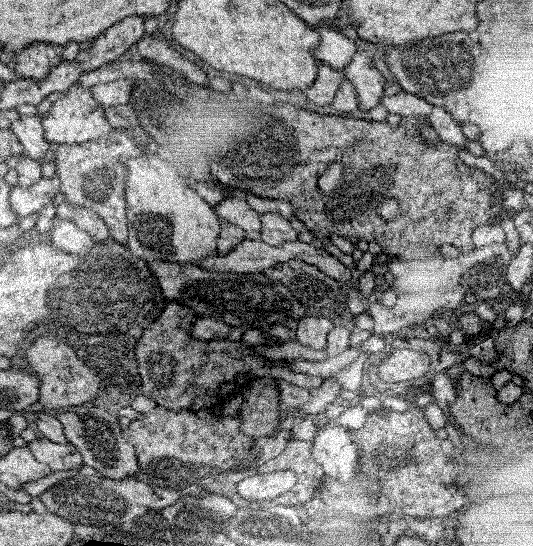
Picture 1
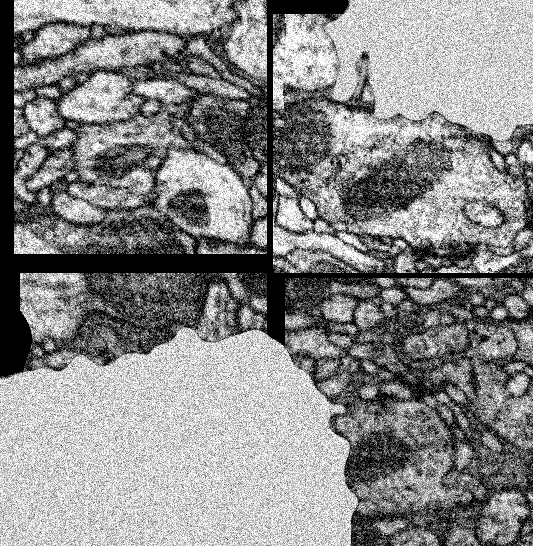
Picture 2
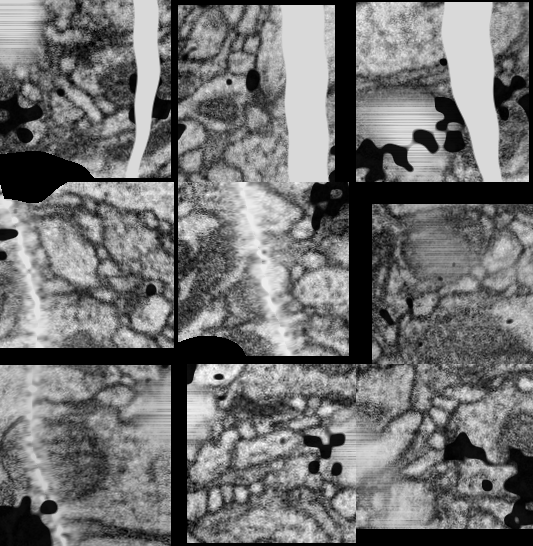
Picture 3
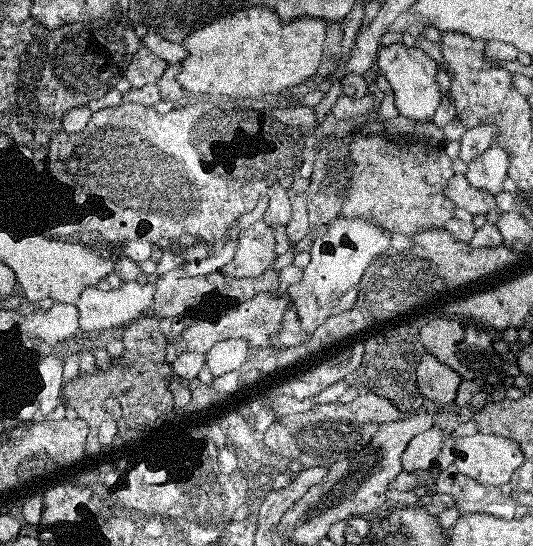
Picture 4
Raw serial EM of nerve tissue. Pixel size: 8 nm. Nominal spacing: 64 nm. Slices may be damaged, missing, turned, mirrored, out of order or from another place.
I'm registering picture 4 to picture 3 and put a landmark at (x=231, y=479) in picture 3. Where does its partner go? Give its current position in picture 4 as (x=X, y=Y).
(x=86, y=332)

